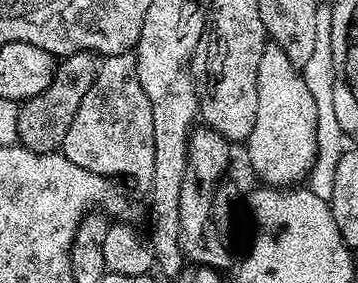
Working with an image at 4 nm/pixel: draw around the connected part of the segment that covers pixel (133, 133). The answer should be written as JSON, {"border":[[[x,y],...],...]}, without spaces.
{"border":[[[134,52],[103,57],[93,85],[81,99],[77,115],[65,134],[63,156],[85,171],[93,171],[101,177],[120,179],[128,177],[143,187],[153,179],[153,107],[149,107],[149,95],[141,87],[137,75]]]}

